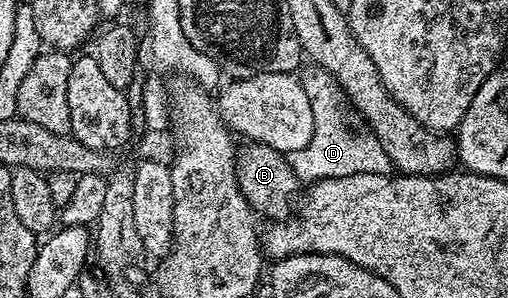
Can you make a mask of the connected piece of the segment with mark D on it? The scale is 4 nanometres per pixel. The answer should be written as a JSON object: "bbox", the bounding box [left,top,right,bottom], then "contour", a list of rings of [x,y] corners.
{"bbox":[288,65,392,184],"contour":[[[311,65],[307,74],[301,75],[304,92],[308,92],[308,100],[312,104],[312,116],[314,117],[314,131],[312,140],[304,144],[296,152],[288,157],[290,167],[296,172],[296,176],[306,184],[313,184],[319,178],[339,178],[340,176],[352,176],[353,174],[389,174],[392,167],[384,148],[374,135],[366,132],[357,134],[346,127],[342,119],[342,110],[338,107],[340,91],[338,83],[333,76],[320,66]]]}

